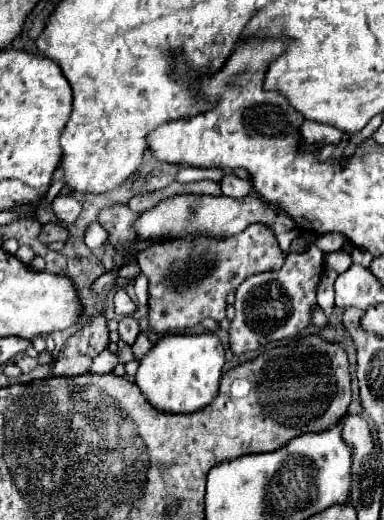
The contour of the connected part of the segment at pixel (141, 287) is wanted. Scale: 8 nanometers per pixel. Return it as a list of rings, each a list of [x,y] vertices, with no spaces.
[[[141,273],[135,279],[134,290],[138,300],[138,305],[145,306],[148,304],[148,280]]]

